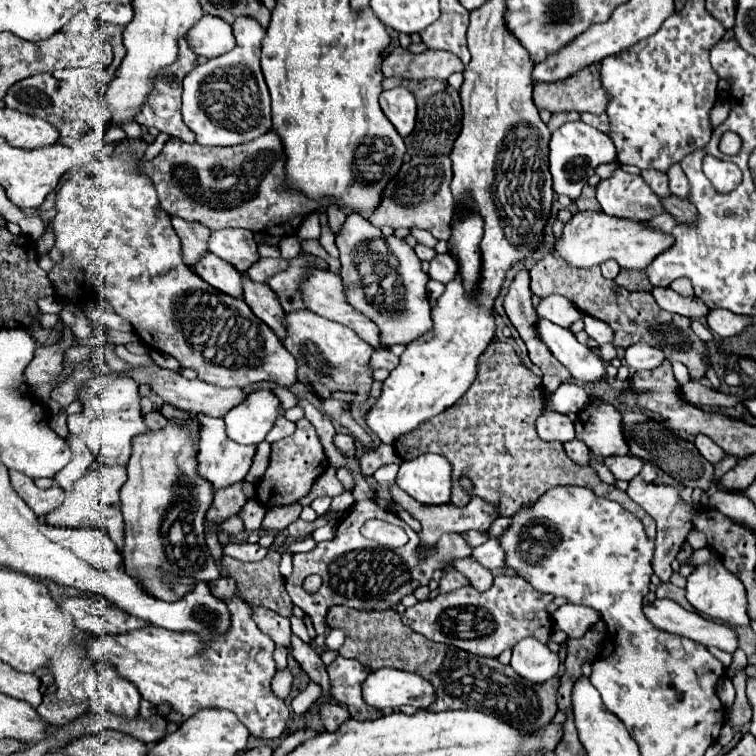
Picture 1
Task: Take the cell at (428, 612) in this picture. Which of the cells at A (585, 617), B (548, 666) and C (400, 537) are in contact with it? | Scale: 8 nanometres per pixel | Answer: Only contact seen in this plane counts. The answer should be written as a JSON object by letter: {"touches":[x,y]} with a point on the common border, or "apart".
{"A":{"touches":[552,620]},"B":{"touches":[538,640]},"C":"apart"}

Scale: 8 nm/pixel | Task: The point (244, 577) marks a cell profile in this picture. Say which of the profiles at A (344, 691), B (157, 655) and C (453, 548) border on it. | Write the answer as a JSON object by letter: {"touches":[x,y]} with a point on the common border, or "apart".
{"A":"apart","B":{"touches":[245,601]},"C":{"touches":[288,593]}}

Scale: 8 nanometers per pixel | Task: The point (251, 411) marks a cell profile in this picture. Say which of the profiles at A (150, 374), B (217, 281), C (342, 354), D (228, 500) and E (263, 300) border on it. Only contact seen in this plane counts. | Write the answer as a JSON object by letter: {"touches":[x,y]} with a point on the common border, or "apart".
{"A":{"touches":[234,407]},"B":"apart","C":"apart","D":"apart","E":"apart"}

